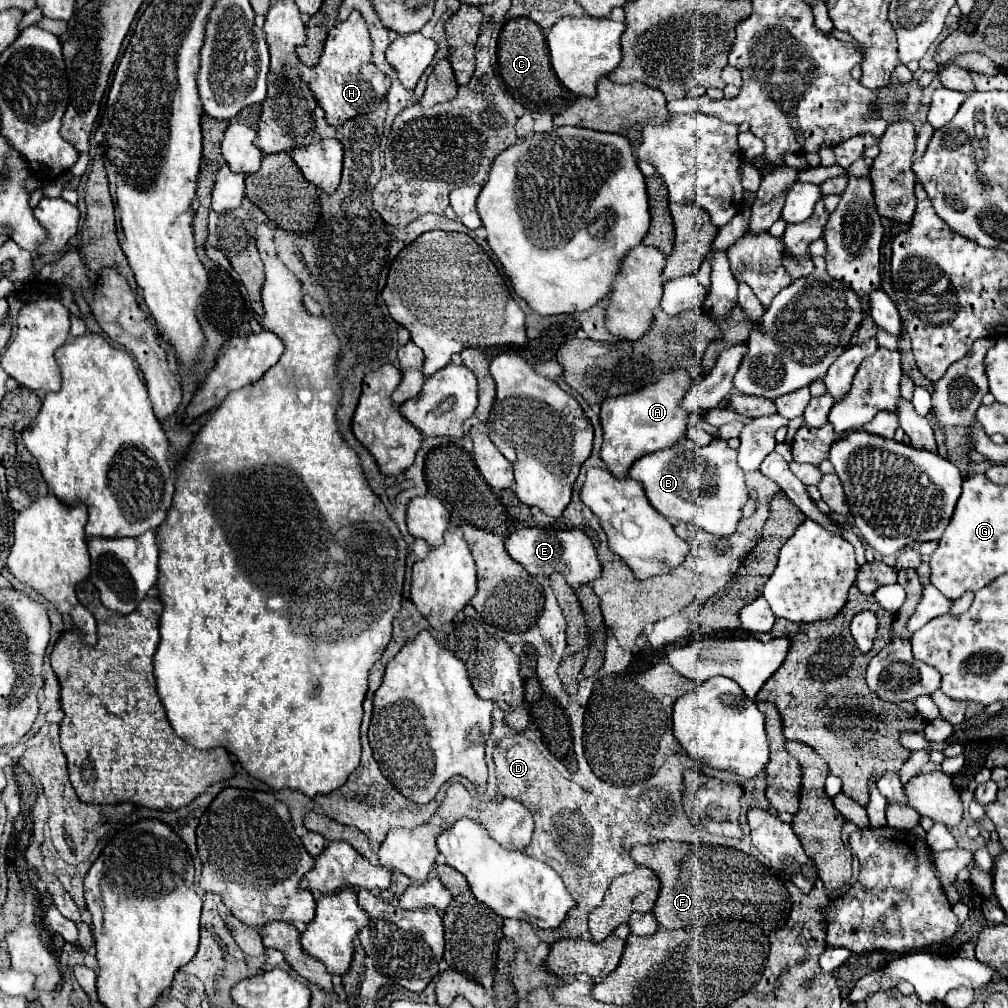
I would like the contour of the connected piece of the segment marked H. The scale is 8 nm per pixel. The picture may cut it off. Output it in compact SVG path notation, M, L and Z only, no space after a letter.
M352 11L344 23L338 23L334 29L330 29L322 57L314 67L316 75L310 81L310 89L318 105L324 109L328 125L336 127L356 115L376 111L382 97L388 93L386 75L378 71L370 59L372 59L370 33L366 29L362 15L358 11Z

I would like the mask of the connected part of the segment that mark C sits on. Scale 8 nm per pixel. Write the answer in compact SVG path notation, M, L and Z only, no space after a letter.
M526 17L510 19L504 25L498 39L498 65L500 65L500 75L504 77L506 85L516 89L522 97L530 101L550 101L562 93L562 85L550 65L550 55L544 41L544 33L534 21Z

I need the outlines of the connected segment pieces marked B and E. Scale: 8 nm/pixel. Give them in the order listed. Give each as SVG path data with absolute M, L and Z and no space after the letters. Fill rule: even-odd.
M684 437L674 447L654 451L638 459L630 467L630 477L644 485L650 505L660 515L672 521L696 523L712 535L732 535L742 519L742 507L748 501L748 487L744 471L736 463L736 451L722 439L712 439L706 447L694 447L694 443ZM702 471L704 475L700 475ZM704 479L712 479L712 483L708 481L712 489L704 489Z
M526 527L514 531L506 541L508 555L520 563L530 575L552 575L562 573L566 583L584 585L600 577L602 565L596 557L592 541L580 529L552 529L552 527Z

